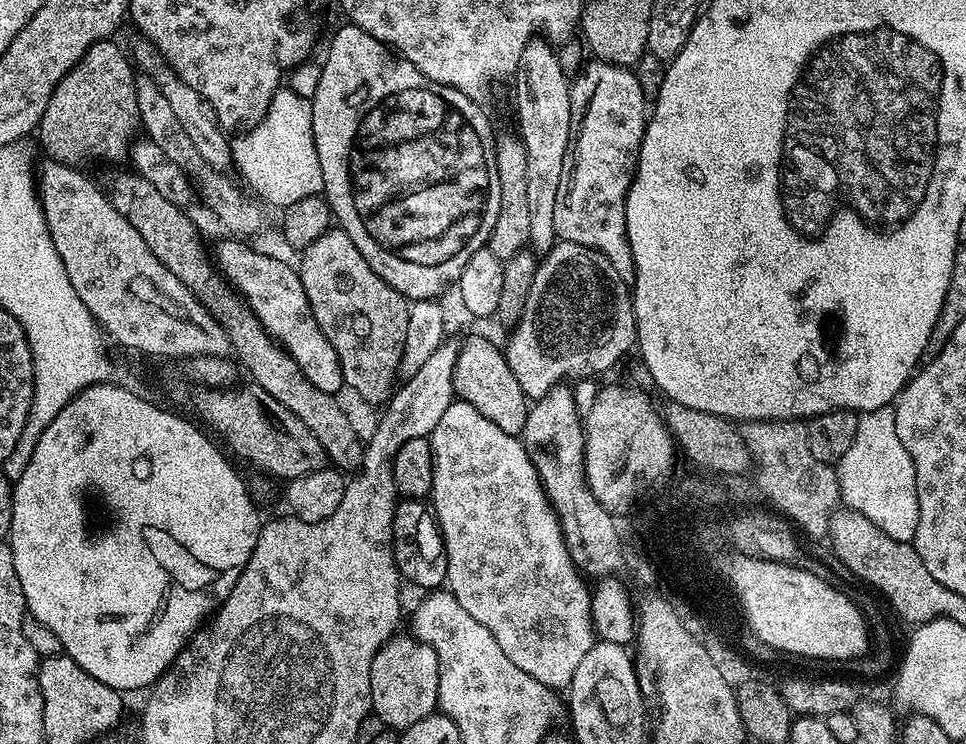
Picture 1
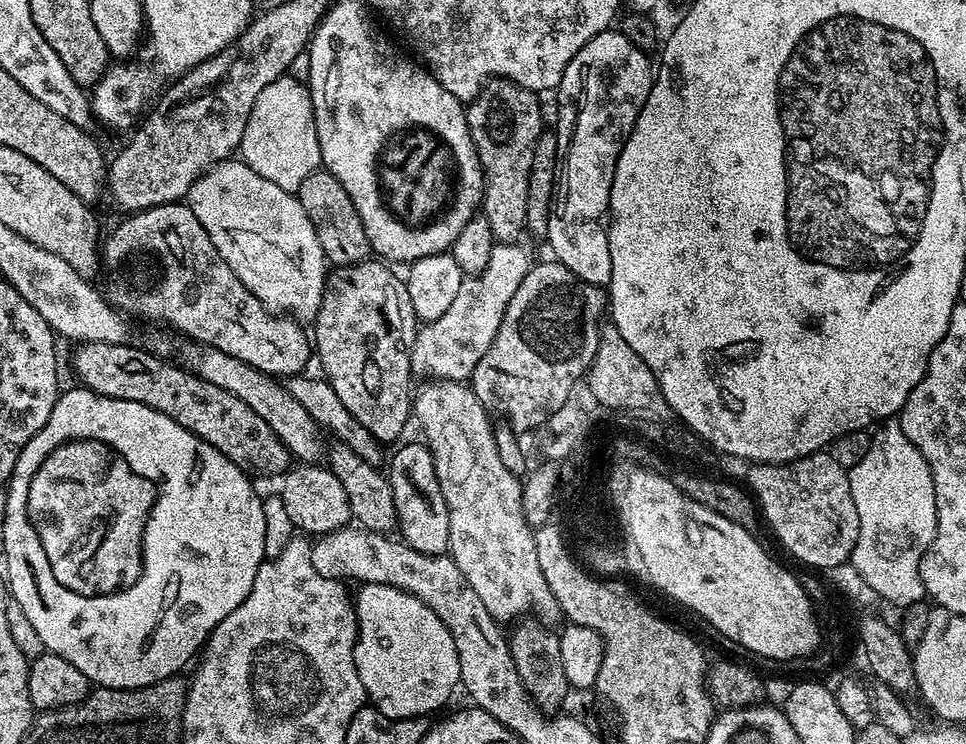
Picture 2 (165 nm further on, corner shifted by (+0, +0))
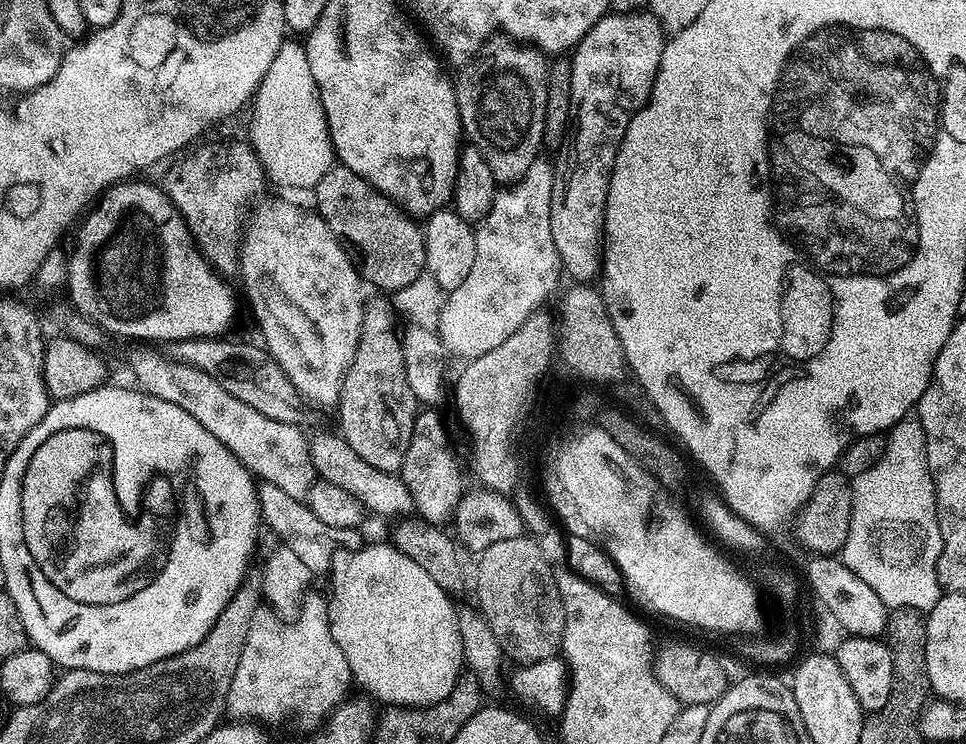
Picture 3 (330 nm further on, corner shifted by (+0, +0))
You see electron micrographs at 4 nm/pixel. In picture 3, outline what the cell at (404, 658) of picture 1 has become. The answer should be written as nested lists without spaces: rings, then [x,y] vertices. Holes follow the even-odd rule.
[[[368,542],[356,552],[338,550],[332,559],[331,576],[332,593],[326,596],[328,625],[338,650],[346,654],[353,681],[361,684],[373,701],[381,700],[384,706],[428,708],[442,702],[454,690],[465,667],[460,614],[457,605],[452,605],[453,597],[414,558],[406,558],[391,542]]]

